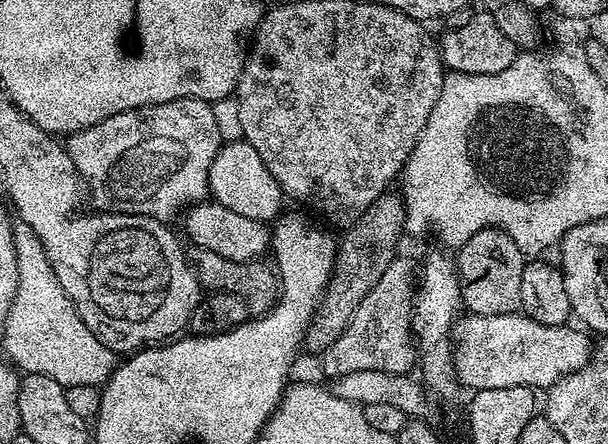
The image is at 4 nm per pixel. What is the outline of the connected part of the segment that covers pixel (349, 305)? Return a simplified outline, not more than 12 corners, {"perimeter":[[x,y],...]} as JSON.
{"perimeter":[[383,192],[339,237],[308,325],[322,354],[397,259],[404,198]]}

